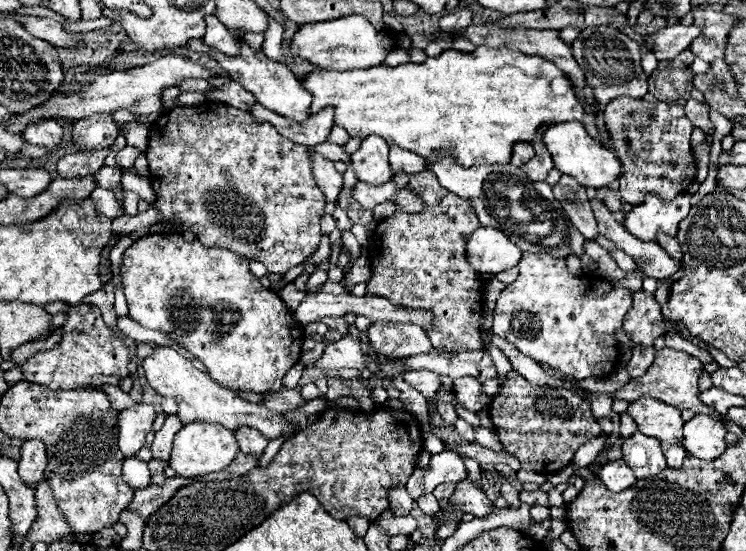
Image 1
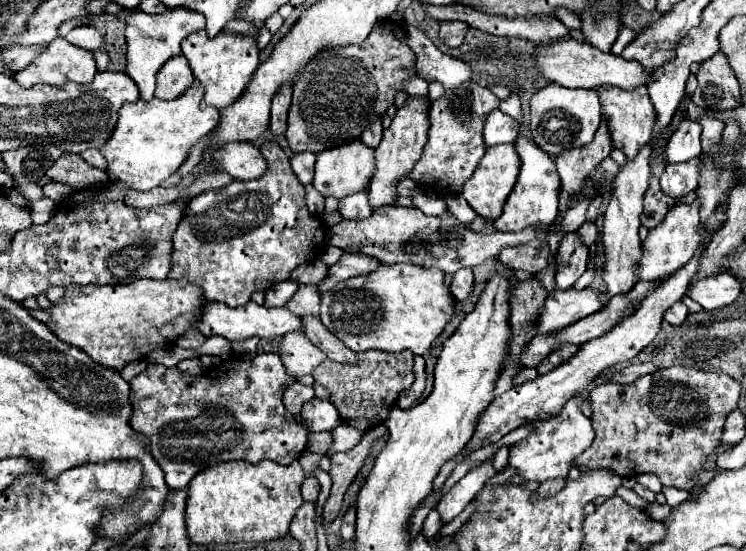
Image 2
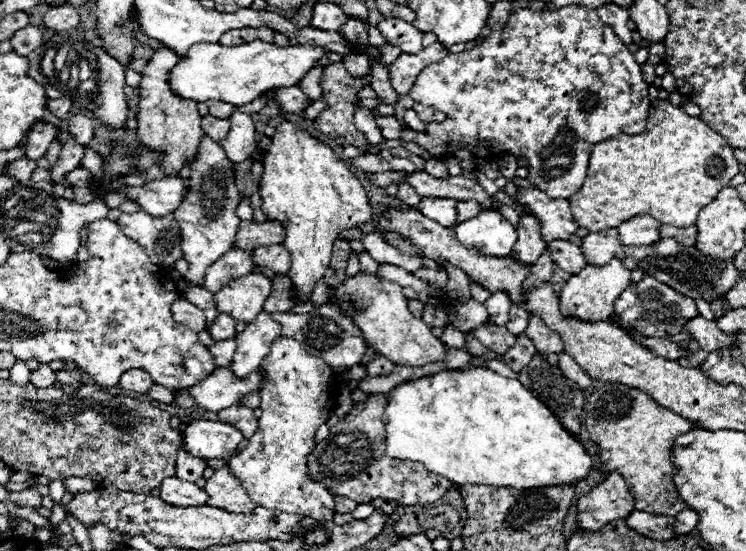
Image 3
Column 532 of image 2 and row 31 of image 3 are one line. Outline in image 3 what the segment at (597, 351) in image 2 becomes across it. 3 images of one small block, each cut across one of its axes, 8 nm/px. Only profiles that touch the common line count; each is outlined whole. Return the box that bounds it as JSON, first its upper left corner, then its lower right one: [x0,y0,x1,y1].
[378,18,424,54]

